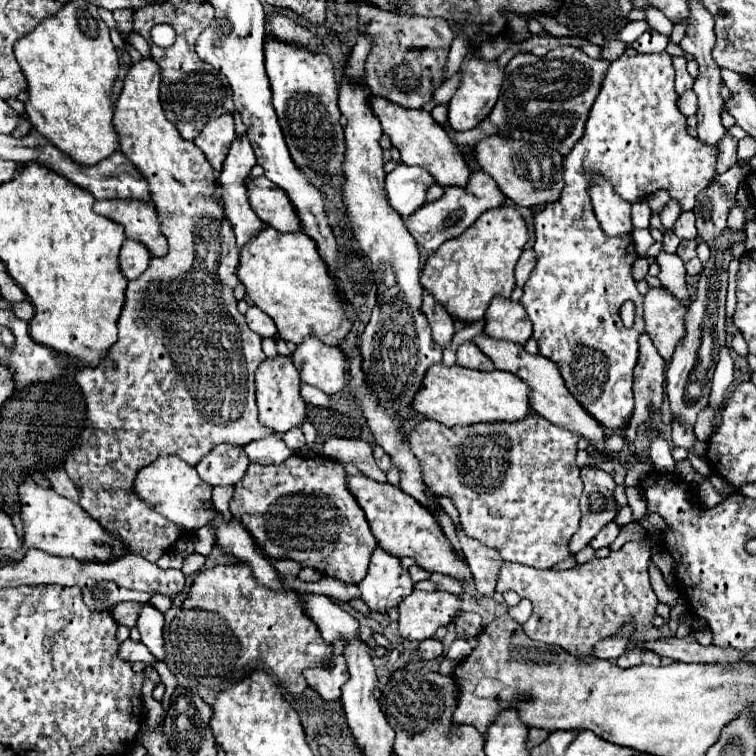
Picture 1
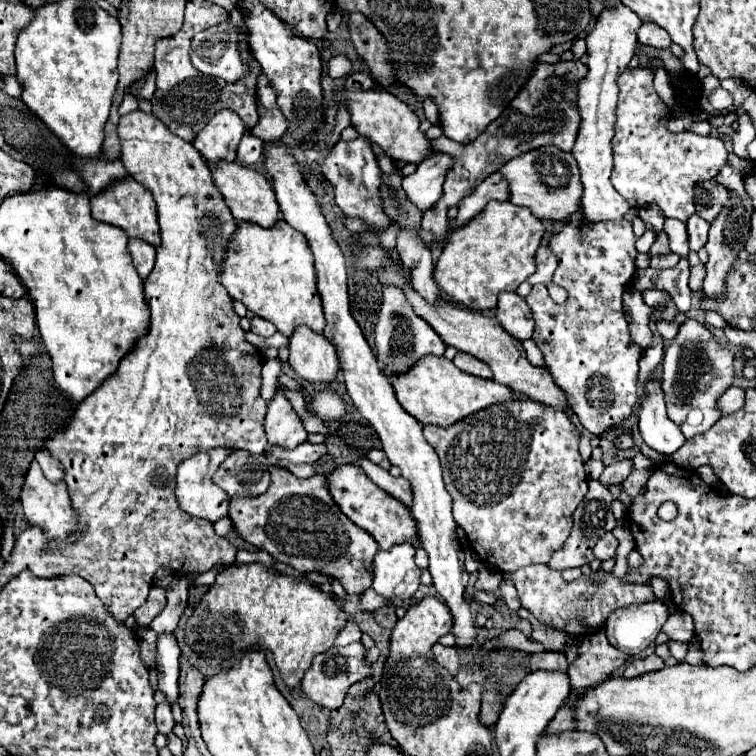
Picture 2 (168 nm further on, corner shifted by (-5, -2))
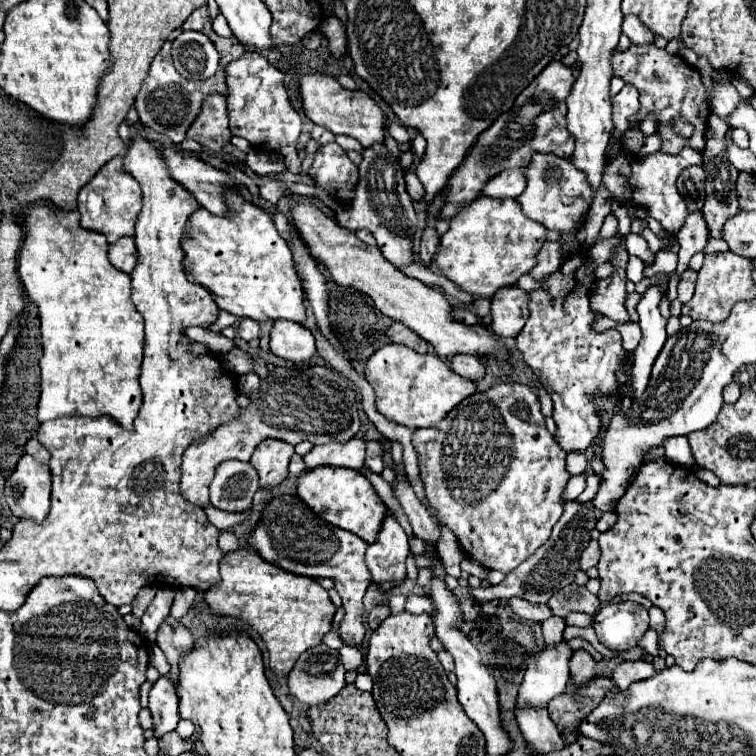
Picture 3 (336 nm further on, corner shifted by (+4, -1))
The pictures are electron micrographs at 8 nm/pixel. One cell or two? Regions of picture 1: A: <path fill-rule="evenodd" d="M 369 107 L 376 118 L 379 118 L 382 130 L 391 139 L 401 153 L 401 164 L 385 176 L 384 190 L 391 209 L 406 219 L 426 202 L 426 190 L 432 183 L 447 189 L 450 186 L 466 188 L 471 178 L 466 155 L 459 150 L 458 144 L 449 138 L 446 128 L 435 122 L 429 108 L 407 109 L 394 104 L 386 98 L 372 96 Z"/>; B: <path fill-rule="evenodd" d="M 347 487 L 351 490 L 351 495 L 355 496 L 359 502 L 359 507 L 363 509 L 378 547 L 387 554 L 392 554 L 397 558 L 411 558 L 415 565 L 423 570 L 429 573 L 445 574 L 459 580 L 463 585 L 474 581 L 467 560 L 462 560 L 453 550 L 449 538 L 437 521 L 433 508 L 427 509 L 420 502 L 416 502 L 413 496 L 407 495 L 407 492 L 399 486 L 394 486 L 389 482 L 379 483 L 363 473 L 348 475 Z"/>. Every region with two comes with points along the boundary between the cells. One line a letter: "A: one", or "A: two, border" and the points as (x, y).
A: two, border (401, 163), (422, 167), (432, 177), (434, 182)
B: one

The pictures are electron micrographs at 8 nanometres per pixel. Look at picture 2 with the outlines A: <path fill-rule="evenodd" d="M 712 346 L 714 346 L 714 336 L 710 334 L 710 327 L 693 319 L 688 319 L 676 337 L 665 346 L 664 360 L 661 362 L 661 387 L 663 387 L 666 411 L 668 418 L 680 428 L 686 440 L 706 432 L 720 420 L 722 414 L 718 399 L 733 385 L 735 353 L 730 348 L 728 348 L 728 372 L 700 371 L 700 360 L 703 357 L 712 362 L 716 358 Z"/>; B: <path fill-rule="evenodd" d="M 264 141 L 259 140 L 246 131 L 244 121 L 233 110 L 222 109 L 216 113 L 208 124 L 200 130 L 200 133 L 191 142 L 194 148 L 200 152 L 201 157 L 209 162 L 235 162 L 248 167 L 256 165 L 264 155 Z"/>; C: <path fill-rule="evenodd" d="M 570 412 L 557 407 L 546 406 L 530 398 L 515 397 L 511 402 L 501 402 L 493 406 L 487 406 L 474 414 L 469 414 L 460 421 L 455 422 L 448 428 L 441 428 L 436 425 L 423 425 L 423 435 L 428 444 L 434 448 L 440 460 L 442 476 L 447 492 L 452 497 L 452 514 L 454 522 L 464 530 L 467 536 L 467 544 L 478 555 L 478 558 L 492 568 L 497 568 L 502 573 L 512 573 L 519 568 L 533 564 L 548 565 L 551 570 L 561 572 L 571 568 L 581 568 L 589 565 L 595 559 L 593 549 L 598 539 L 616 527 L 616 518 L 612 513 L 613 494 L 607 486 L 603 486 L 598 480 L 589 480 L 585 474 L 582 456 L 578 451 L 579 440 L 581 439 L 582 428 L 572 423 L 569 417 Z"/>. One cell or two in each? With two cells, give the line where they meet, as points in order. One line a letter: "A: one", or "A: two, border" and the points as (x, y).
A: one
B: two, border (247, 132), (241, 137), (237, 145), (235, 160)
C: two, border (589, 480), (587, 491), (571, 516), (569, 533), (547, 564)

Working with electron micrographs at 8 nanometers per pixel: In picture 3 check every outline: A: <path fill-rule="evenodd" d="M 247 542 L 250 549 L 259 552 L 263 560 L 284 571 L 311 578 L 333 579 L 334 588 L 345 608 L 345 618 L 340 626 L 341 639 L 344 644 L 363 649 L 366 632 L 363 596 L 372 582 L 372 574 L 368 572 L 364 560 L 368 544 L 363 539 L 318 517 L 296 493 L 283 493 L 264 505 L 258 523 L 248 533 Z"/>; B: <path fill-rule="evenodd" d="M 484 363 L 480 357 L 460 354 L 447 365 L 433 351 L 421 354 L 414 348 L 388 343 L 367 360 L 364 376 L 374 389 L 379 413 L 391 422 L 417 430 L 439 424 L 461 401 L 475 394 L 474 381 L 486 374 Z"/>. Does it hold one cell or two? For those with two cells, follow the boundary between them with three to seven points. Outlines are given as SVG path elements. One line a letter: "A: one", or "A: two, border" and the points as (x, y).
A: one
B: two, border (450, 365), (454, 372), (473, 381)

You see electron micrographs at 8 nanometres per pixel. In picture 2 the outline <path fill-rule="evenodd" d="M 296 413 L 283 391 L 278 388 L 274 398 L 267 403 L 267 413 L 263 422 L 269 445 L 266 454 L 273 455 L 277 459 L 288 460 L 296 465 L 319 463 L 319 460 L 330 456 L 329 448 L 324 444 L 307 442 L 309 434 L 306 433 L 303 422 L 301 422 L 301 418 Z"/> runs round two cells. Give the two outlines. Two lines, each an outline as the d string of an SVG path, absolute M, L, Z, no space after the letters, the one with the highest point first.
M281 391L267 403L267 413L263 422L269 447L281 446L285 450L292 450L308 439L303 422L291 403Z
M304 441L292 450L285 450L281 446L271 446L266 454L273 455L277 459L288 460L296 465L319 463L319 460L329 457L329 448L324 444L311 444Z

